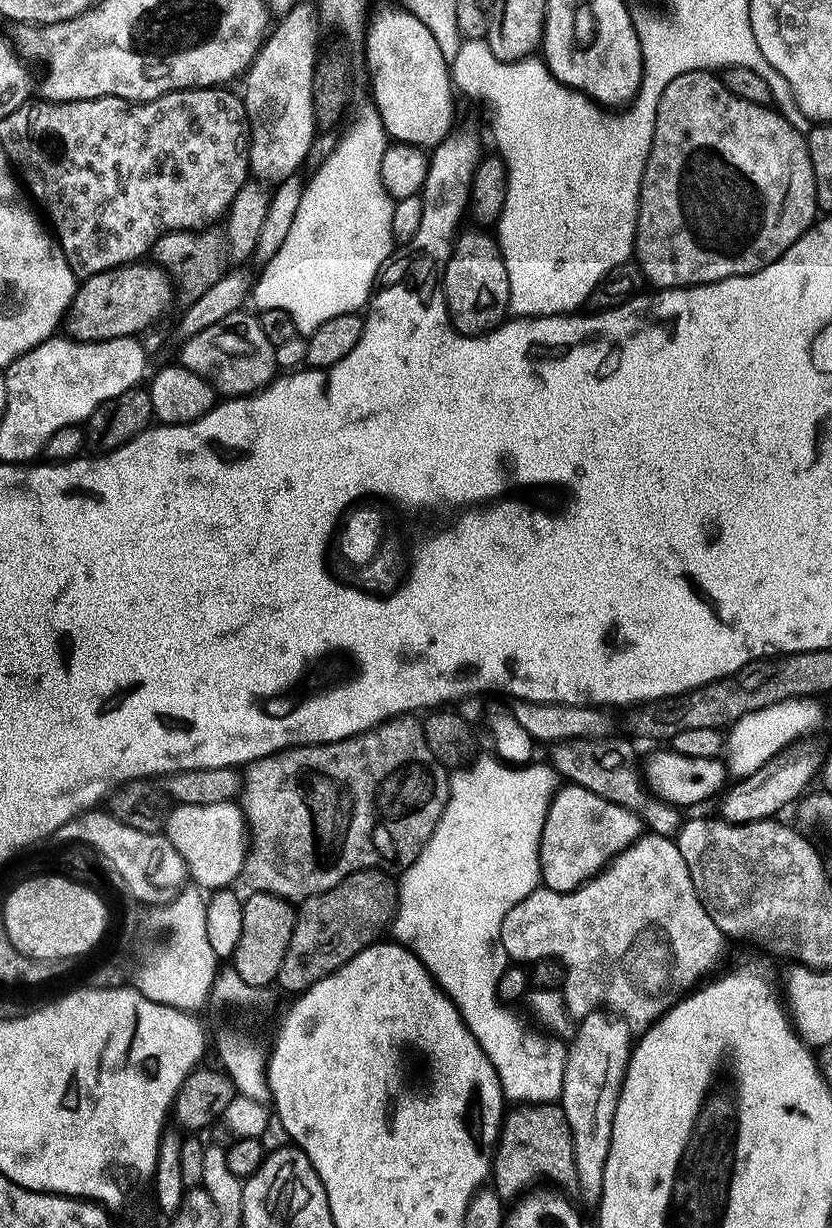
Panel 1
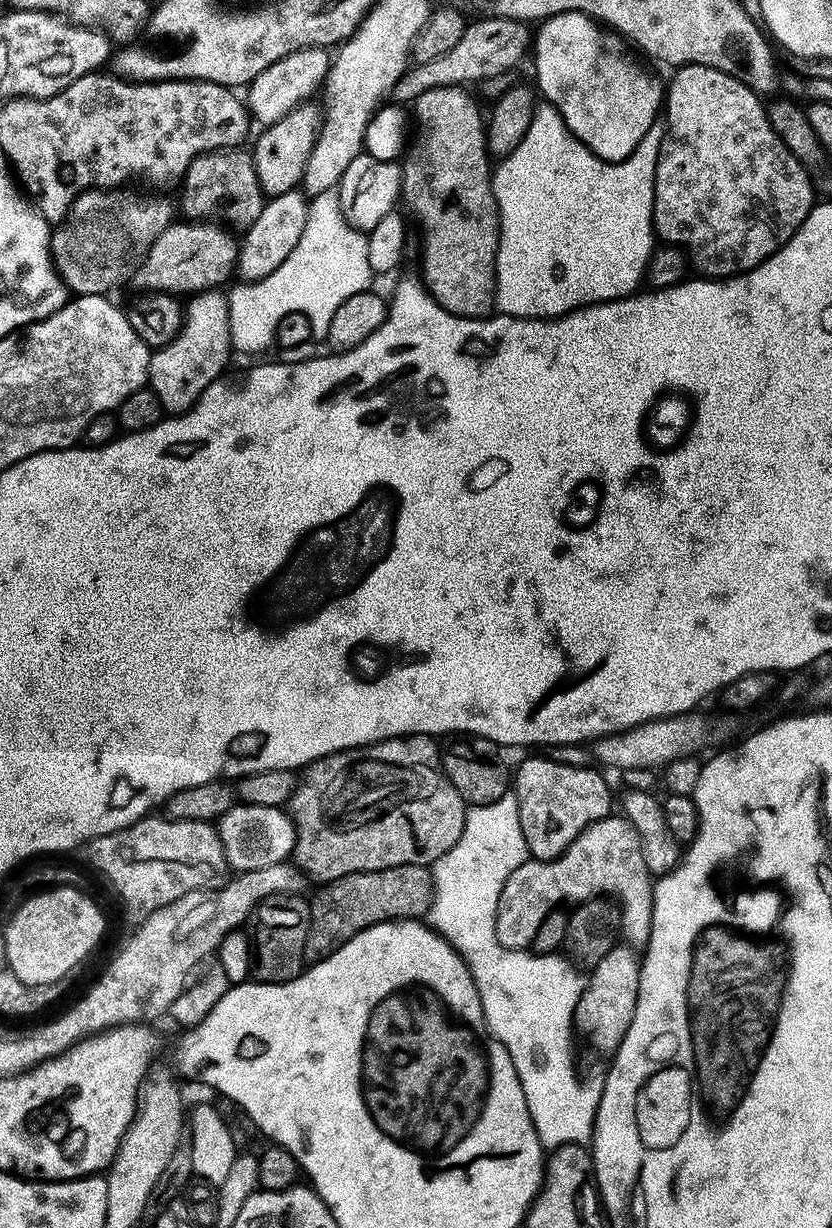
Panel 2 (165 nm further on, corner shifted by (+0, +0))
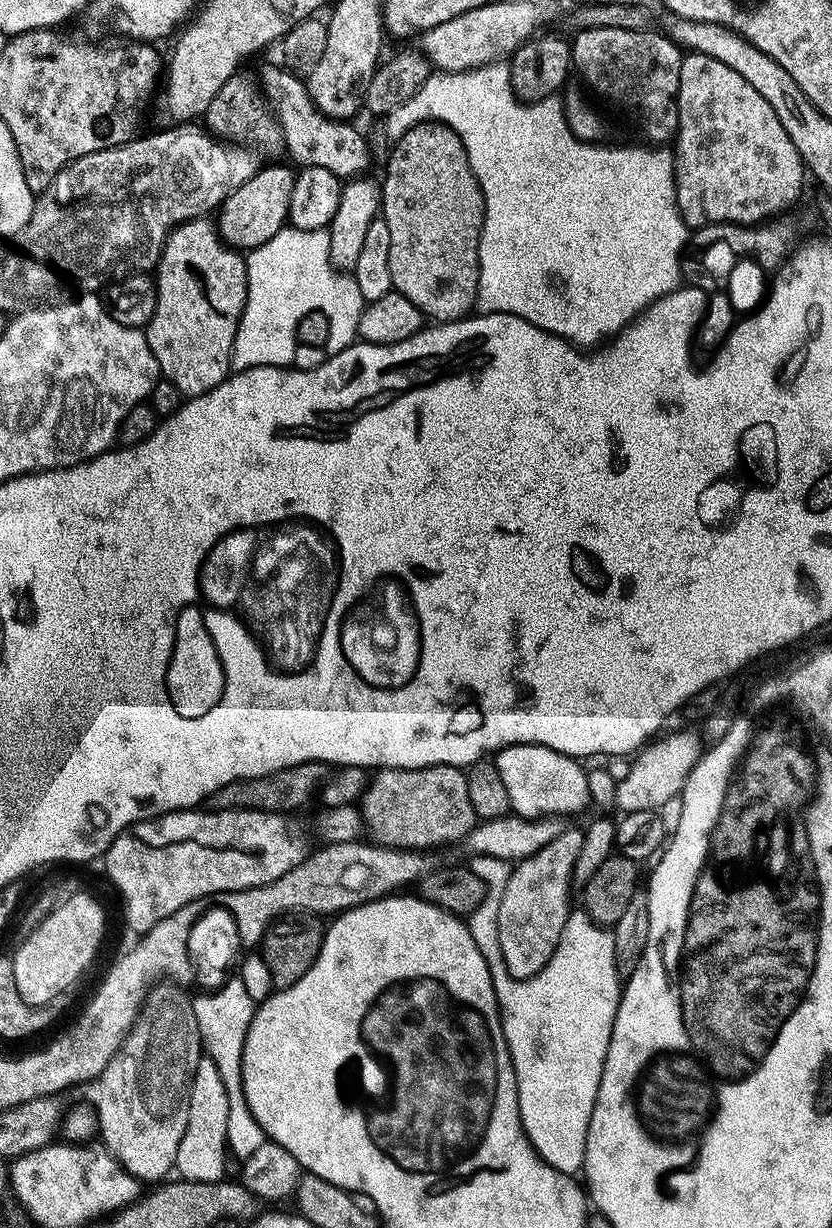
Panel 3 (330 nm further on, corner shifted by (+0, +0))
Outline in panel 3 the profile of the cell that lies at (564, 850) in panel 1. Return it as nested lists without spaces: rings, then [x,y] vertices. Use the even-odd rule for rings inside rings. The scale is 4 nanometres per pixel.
[[[515,744],[502,748],[495,753],[494,763],[498,770],[498,778],[502,778],[502,786],[506,786],[506,794],[512,803],[511,811],[518,816],[533,820],[539,816],[558,816],[568,818],[571,812],[580,812],[590,804],[588,794],[588,776],[585,765],[577,757],[567,756],[558,750],[550,750],[541,744]]]

